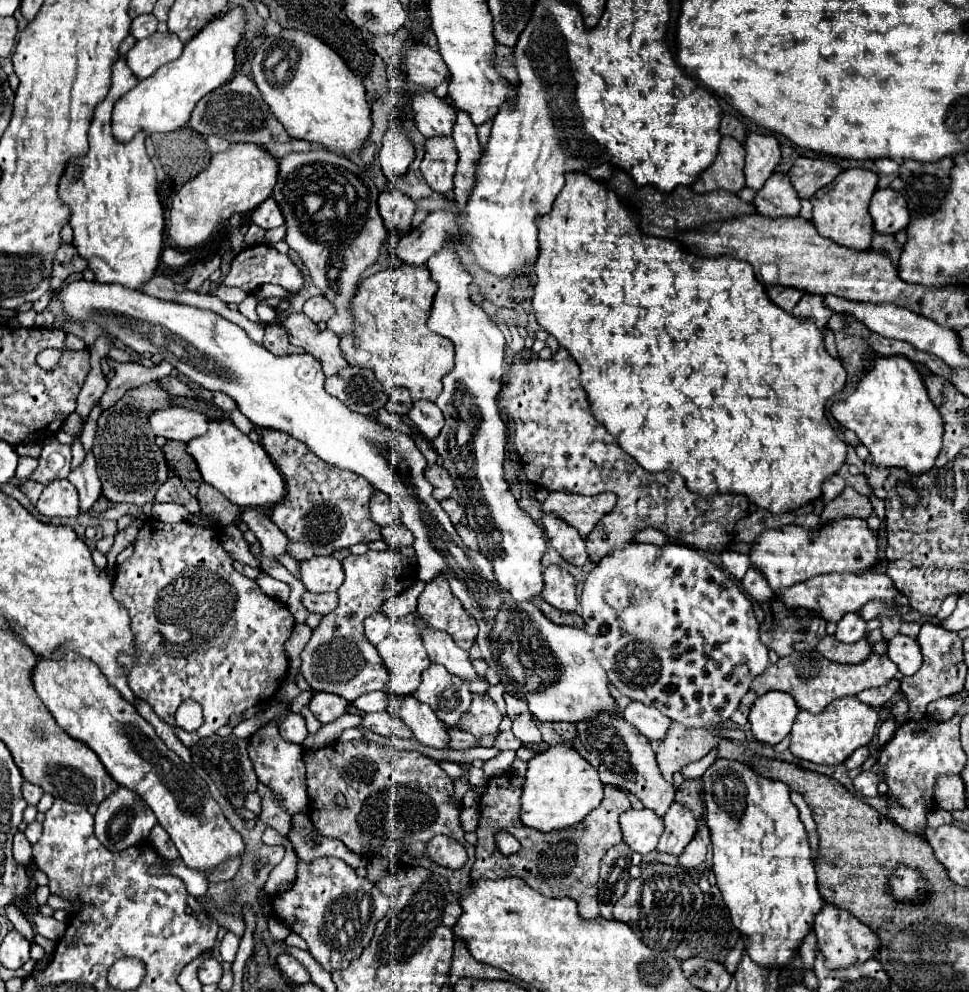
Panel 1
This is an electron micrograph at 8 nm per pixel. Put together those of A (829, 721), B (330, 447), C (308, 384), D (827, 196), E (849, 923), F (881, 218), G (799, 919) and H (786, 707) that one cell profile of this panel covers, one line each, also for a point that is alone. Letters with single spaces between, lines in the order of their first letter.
A
B C
D
E
F
G
H

